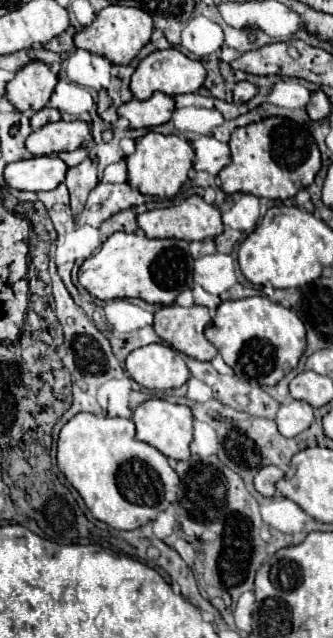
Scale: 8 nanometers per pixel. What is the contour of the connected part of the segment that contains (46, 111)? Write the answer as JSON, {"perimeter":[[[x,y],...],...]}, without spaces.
{"perimeter":[[[46,106],[46,108],[38,110],[38,112],[30,118],[30,124],[32,124],[32,130],[38,130],[38,128],[42,128],[44,124],[48,124],[48,122],[56,122],[56,120],[60,120],[60,112],[58,112],[56,108]]]}

